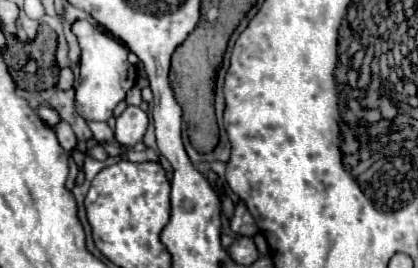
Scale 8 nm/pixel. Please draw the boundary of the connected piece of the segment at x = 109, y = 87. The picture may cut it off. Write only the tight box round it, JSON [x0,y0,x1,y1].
[73,20,137,122]

